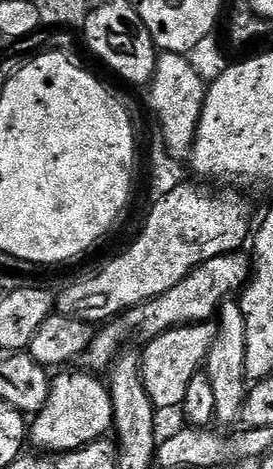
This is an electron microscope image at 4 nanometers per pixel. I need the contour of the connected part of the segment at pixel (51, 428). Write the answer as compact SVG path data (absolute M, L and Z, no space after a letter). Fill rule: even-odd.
M61 369L52 376L49 385L47 405L32 416L27 427L27 439L34 443L36 450L41 453L56 453L58 451L74 451L83 445L91 445L96 439L104 439L113 431L113 402L109 396L106 380L100 374L88 369Z

